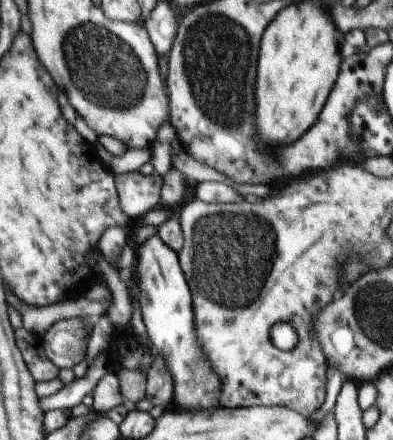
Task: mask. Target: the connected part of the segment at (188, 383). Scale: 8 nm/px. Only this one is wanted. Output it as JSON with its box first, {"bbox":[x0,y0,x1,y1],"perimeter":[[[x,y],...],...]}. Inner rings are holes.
{"bbox":[134,235,221,409],"perimeter":[[[157,235],[148,236],[134,248],[139,310],[151,351],[161,354],[173,381],[172,407],[208,409],[218,406],[221,382],[206,361],[197,342],[193,324],[191,295],[185,282],[177,253]]]}

